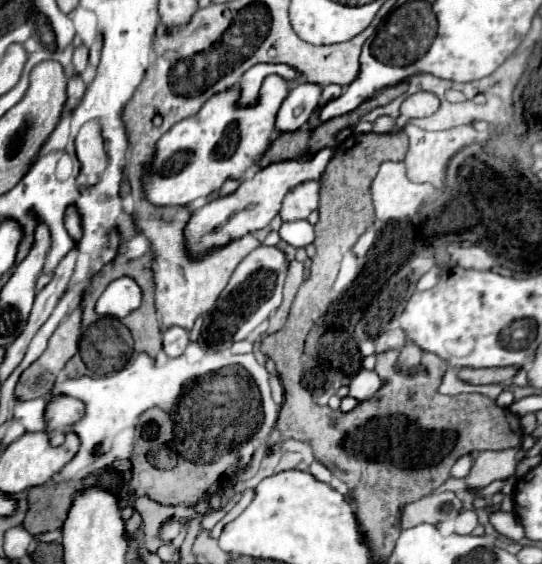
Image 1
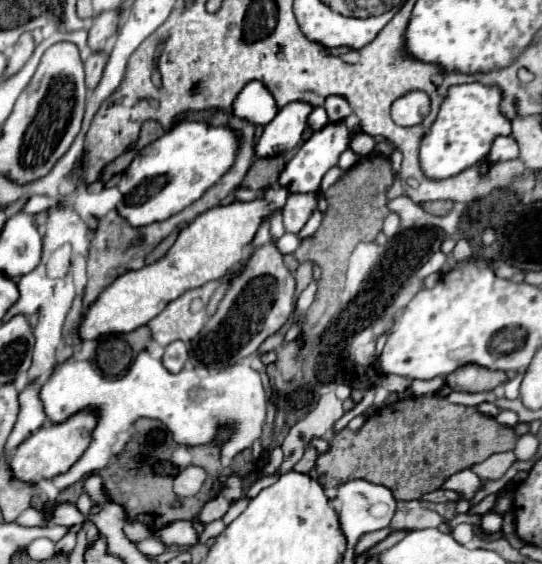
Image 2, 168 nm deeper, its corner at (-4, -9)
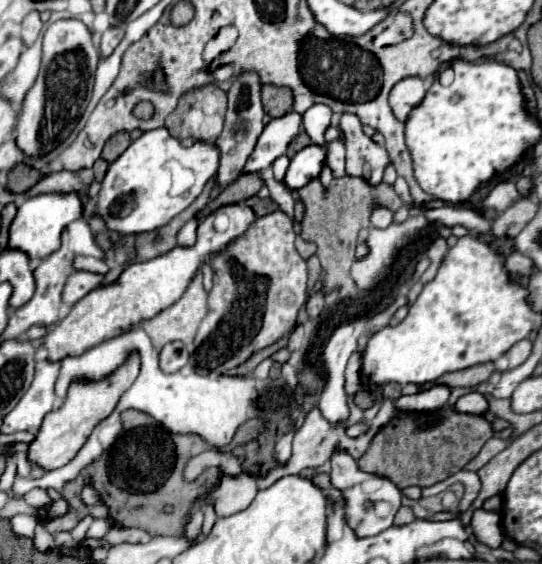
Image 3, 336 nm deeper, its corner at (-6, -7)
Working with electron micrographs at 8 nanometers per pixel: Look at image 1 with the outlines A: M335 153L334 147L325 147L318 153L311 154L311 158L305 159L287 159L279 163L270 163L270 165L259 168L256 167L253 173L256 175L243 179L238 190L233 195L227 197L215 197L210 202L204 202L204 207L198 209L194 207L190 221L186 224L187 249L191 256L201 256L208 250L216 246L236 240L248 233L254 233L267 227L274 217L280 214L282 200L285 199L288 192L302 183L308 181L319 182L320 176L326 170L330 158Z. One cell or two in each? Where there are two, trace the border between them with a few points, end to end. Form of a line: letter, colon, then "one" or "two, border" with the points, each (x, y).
A: one

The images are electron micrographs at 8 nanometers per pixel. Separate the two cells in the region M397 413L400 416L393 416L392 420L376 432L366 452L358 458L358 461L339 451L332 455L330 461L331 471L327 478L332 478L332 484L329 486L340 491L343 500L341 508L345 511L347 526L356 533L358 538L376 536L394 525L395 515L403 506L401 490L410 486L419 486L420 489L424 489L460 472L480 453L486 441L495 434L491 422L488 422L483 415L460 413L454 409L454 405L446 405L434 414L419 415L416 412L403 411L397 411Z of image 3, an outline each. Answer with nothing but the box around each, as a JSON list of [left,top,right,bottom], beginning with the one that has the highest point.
[[357,405,495,490],[327,451,402,538]]

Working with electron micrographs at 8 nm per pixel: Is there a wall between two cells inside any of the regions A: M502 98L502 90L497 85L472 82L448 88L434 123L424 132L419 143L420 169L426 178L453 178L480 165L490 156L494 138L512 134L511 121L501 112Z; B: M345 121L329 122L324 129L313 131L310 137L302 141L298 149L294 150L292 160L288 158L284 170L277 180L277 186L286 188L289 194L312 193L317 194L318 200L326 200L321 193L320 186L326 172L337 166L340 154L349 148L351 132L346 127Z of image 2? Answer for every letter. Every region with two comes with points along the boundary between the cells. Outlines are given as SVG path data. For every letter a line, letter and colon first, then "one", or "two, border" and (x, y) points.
A: one
B: one

